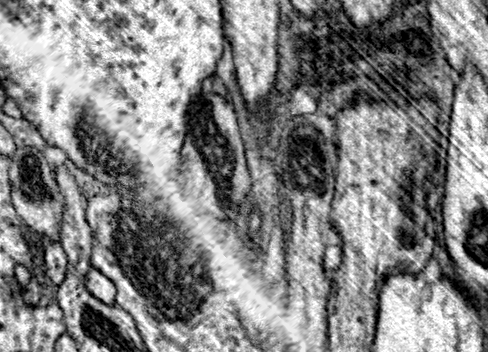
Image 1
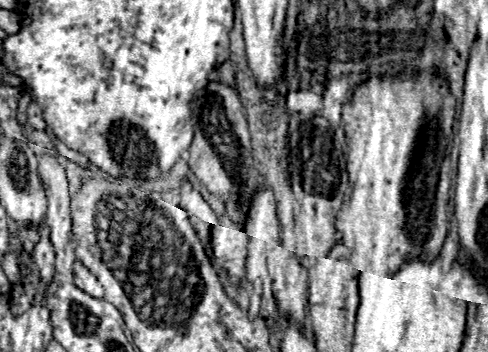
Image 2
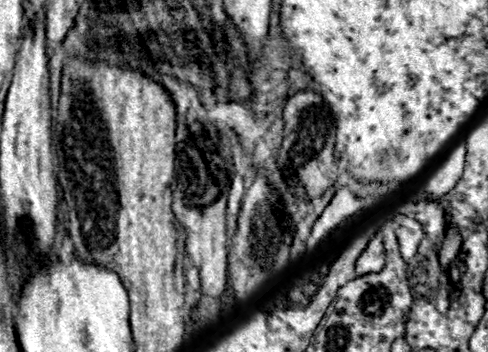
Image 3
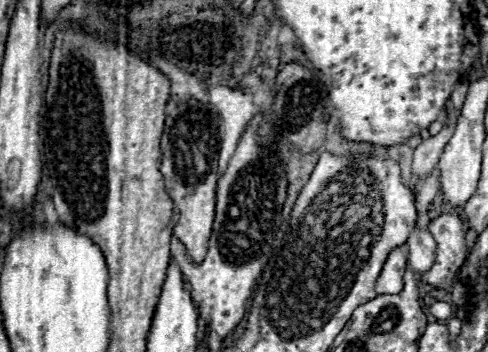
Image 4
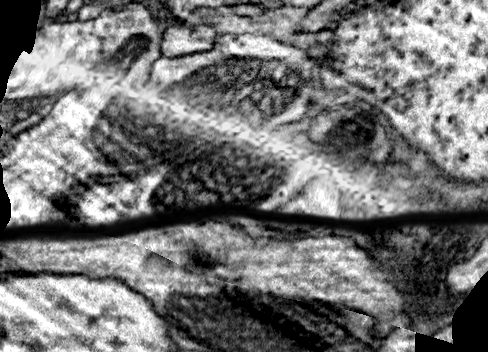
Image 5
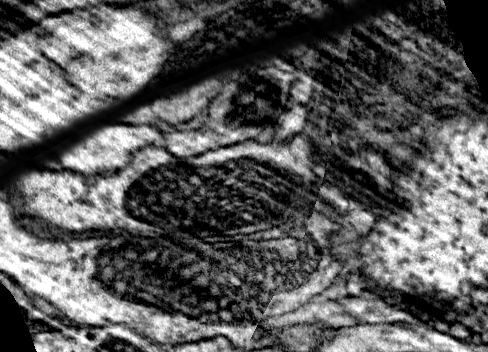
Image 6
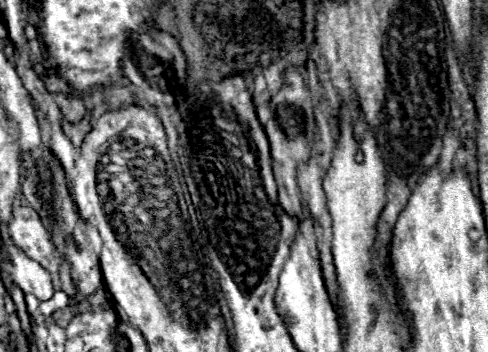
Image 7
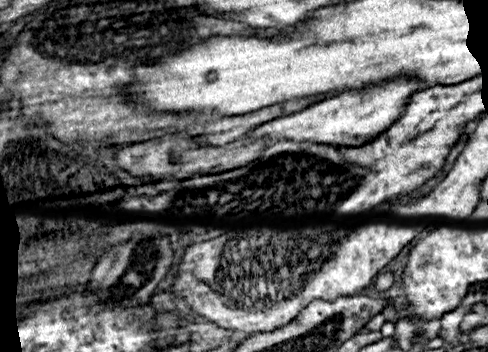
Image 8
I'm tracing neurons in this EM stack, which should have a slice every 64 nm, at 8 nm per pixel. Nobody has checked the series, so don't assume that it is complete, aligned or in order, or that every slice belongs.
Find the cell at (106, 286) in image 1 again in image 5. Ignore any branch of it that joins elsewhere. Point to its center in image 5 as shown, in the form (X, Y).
(178, 38)

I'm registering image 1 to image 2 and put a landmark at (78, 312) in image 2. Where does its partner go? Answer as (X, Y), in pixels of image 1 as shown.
(89, 311)

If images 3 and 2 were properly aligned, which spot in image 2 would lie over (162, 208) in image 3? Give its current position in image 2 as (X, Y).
(353, 197)

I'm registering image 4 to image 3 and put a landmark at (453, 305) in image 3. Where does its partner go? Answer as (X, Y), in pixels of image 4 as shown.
(465, 320)

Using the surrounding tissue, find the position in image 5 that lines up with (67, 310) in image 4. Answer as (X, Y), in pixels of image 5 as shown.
(70, 313)

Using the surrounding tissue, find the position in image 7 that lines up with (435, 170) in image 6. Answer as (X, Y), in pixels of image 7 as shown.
(156, 6)

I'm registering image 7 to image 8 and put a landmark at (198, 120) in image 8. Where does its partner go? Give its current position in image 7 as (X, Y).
(321, 140)

